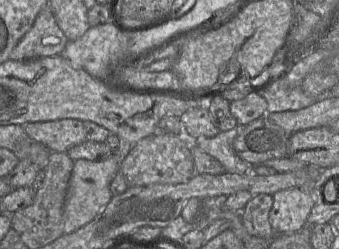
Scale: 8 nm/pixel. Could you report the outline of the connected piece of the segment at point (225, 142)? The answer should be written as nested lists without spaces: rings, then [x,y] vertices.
[[[237,125],[229,131],[219,132],[212,138],[199,137],[190,142],[202,152],[218,160],[228,173],[241,175],[253,173],[253,166],[237,156],[233,149],[233,142],[239,133],[240,127]]]

